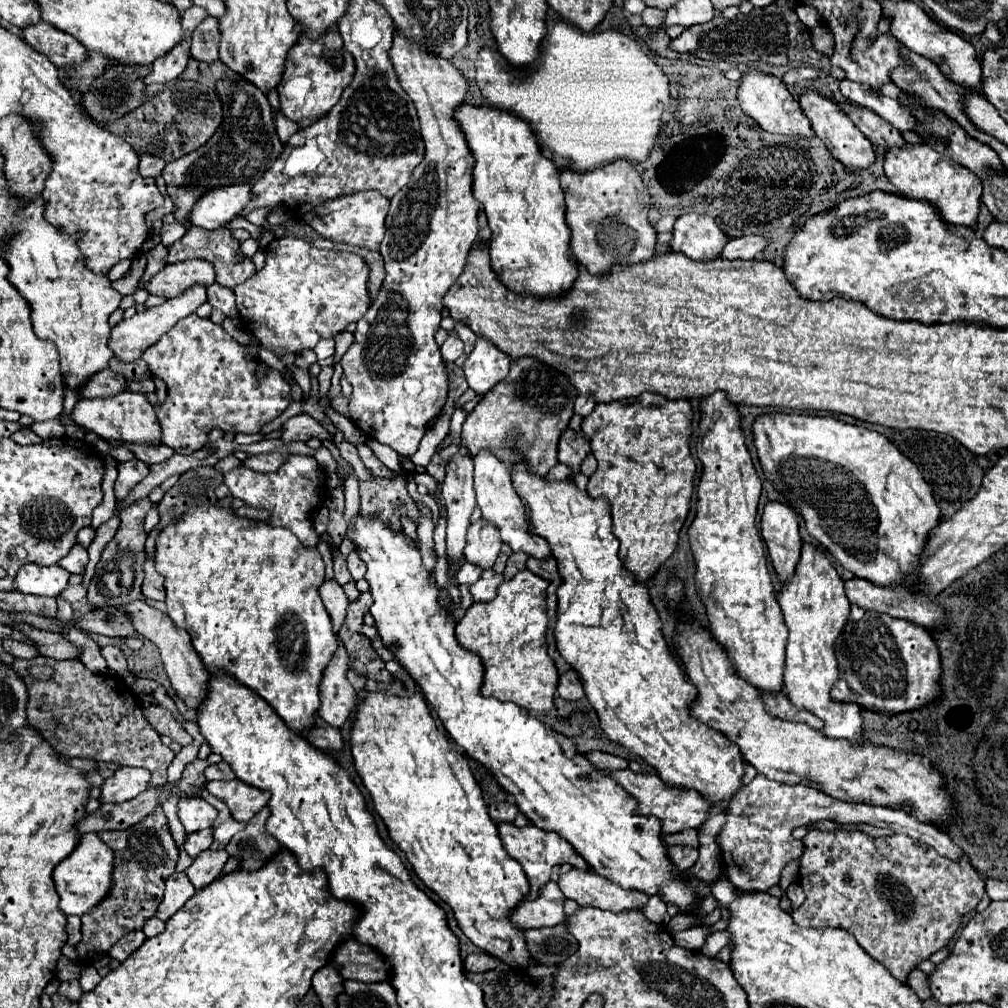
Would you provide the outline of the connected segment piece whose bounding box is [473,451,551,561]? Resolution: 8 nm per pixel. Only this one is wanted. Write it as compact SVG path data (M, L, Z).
M489 451L477 453L473 461L475 461L477 505L483 511L483 519L487 519L491 525L497 527L497 531L501 533L503 543L507 543L513 553L523 551L529 557L537 559L537 561L549 559L551 557L551 547L541 535L535 535L535 531L529 527L525 505L523 505L519 493L515 491L515 487L511 483L511 471L507 469L507 465L503 461L499 461L495 455L491 455Z

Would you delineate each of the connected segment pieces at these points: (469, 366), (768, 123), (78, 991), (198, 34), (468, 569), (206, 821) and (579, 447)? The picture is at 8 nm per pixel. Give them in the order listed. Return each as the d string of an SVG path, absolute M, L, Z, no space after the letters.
M477 335L475 347L469 353L463 371L475 393L487 393L507 377L509 365L511 357L507 353L501 353L501 349L497 349L487 337Z
M747 69L741 75L739 89L737 89L737 99L741 105L741 111L755 119L759 127L763 127L769 133L781 133L781 135L803 135L803 137L813 137L813 129L805 113L801 111L797 99L789 93L785 83L779 77L773 77L769 73L763 73L761 69Z
M73 979L73 981L65 981L65 983L61 983L61 985L59 985L59 993L65 995L65 997L69 997L71 1001L79 1001L81 995L83 995L83 989L79 987L77 979Z
M207 17L195 31L193 31L193 41L191 41L191 57L199 61L215 61L219 59L219 25L217 19Z
M465 561L463 567L461 567L459 573L457 573L457 583L461 583L461 585L463 585L463 583L465 583L465 585L473 585L473 583L479 579L479 575L481 575L481 569Z
M187 795L179 799L179 819L185 827L187 833L195 833L201 829L207 829L213 825L217 817L217 809L209 805L203 797L197 795Z
M567 429L559 441L559 463L565 463L571 467L569 481L581 471L581 461L589 455L589 441L583 437L583 433L573 433Z

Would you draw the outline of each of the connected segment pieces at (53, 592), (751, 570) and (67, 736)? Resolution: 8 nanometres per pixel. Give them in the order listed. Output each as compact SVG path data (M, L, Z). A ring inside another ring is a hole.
M27 563L19 569L19 573L15 577L15 587L21 593L57 597L67 587L69 577L71 575L59 565L41 567L35 563Z
M715 391L705 397L701 403L701 421L699 421L699 441L697 453L703 463L703 475L697 489L697 515L689 529L689 543L695 557L695 583L701 601L705 603L707 617L711 623L711 633L715 641L727 651L731 665L737 675L749 685L765 693L783 691L783 673L785 673L785 645L787 645L787 625L777 603L775 587L767 569L763 543L755 527L757 503L761 495L761 479L753 465L751 453L745 445L745 433L741 429L741 415L737 407L727 399L725 391Z
M37 655L33 659L15 659L11 669L25 681L27 685L27 693L29 693L29 701L27 701L27 721L29 725L65 759L69 757L85 757L85 759L93 759L93 761L111 761L117 765L129 765L129 767L143 767L151 771L151 781L149 787L153 789L161 789L167 785L167 767L171 765L175 753L165 747L159 739L159 735L155 733L155 729L149 725L149 721L143 715L143 707L139 705L137 697L131 693L131 689L117 677L109 677L109 675L97 675L91 673L79 659L65 659L65 661L57 661L57 659L49 659L45 655ZM31 665L51 665L55 669L53 679L49 681L37 681L31 679L29 675L29 667Z

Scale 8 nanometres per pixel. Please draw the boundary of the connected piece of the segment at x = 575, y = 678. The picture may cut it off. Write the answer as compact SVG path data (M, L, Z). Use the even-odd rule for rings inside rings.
M569 669L565 675L559 677L559 689L557 689L559 697L563 699L569 699L569 701L577 701L581 697L585 697L585 689L583 689L583 683L579 679L579 675Z

